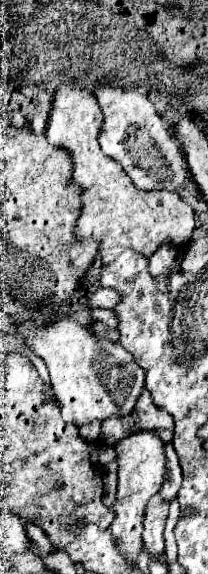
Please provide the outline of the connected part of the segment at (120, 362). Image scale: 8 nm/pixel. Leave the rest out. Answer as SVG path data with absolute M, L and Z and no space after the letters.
M61 314L47 318L47 326L31 326L27 320L29 318L25 316L19 334L47 364L65 422L73 422L75 426L91 424L93 420L105 422L113 414L123 418L135 408L135 402L145 386L145 370L137 366L133 356L119 342L97 338L93 332Z

